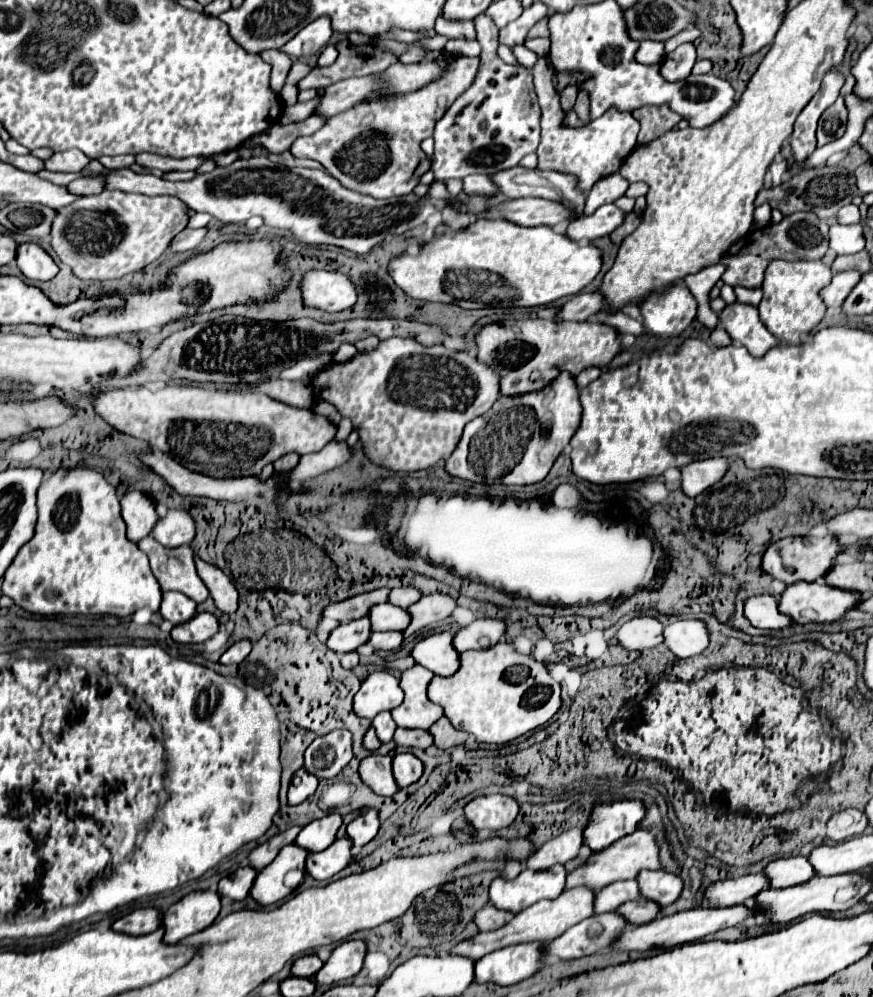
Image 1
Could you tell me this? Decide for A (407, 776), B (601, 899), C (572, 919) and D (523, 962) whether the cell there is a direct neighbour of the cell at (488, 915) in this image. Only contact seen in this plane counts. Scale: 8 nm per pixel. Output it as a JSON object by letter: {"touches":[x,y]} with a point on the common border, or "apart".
{"A":"apart","B":"apart","C":{"touches":[498,927]},"D":"apart"}

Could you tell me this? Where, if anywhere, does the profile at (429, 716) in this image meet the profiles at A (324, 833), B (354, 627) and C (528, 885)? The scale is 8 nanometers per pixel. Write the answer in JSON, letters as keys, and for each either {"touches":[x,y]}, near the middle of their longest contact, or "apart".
{"A":"apart","B":"apart","C":"apart"}

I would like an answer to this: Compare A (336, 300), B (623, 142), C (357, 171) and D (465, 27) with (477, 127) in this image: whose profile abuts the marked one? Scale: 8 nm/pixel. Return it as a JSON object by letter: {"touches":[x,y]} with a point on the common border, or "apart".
{"A":"apart","B":{"touches":[540,109]},"C":{"touches":[457,96]},"D":{"touches":[475,29]}}

